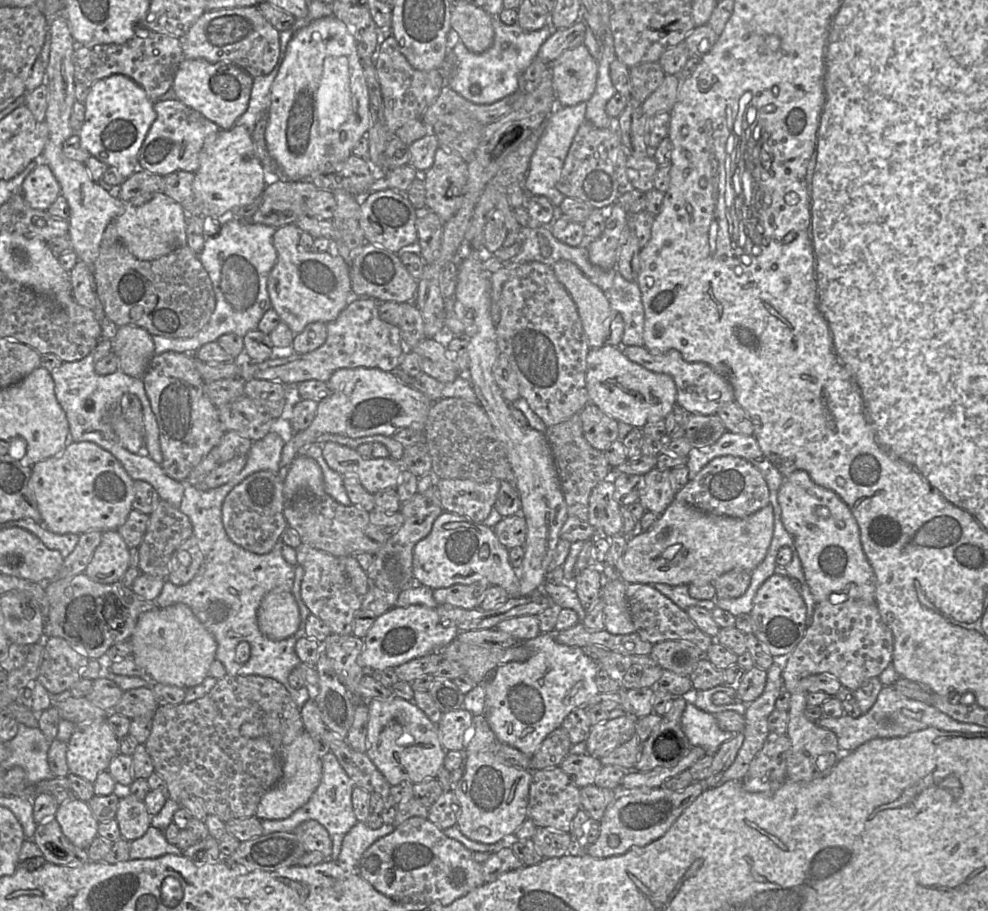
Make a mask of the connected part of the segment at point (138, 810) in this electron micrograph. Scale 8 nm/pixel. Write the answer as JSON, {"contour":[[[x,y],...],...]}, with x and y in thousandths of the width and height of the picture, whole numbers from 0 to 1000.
{"contour":[[[122,870],[117,900],[123,921],[134,924],[143,920],[153,907],[154,896],[145,879],[131,872]]]}

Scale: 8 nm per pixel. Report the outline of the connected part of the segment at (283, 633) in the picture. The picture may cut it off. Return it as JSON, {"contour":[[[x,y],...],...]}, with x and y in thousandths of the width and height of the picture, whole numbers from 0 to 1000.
{"contour":[[[273,650],[260,671],[263,693],[272,701],[283,704],[297,698],[303,690],[305,677],[296,650]]]}

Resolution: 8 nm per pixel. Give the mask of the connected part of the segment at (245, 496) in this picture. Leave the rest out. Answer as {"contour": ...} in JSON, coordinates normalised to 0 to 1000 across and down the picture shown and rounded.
{"contour":[[[262,517],[249,524],[229,544],[225,554],[226,577],[241,599],[258,608],[270,608],[290,578],[286,558],[286,529],[273,517]]]}

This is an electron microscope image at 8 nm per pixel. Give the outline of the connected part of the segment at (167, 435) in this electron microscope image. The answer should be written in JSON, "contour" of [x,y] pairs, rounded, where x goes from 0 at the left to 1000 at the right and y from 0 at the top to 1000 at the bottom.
{"contour":[[[180,386],[157,389],[144,416],[161,471],[164,514],[172,525],[181,529],[189,529],[195,514],[212,498],[215,492],[222,487],[227,476],[220,447],[207,432],[207,419],[198,405],[197,392],[194,389]]]}

